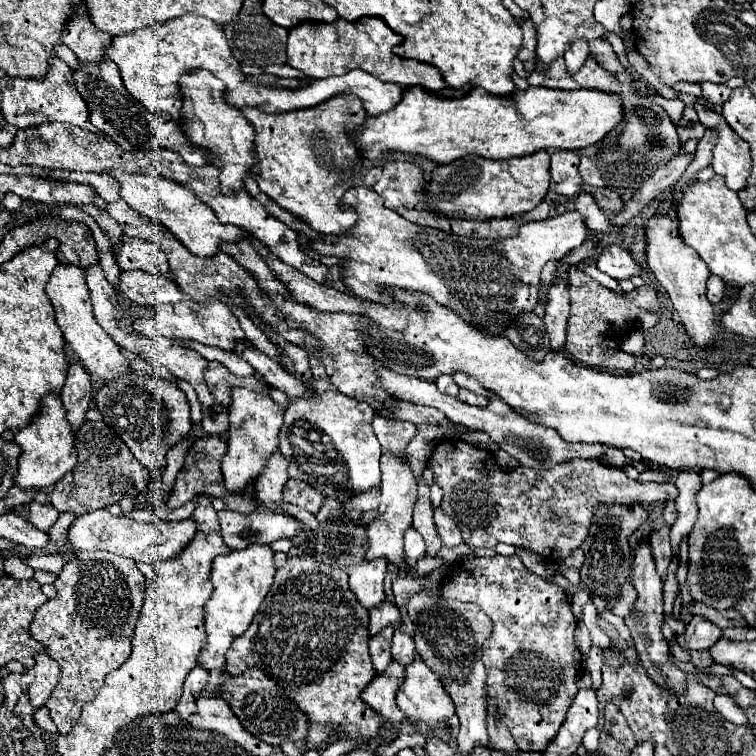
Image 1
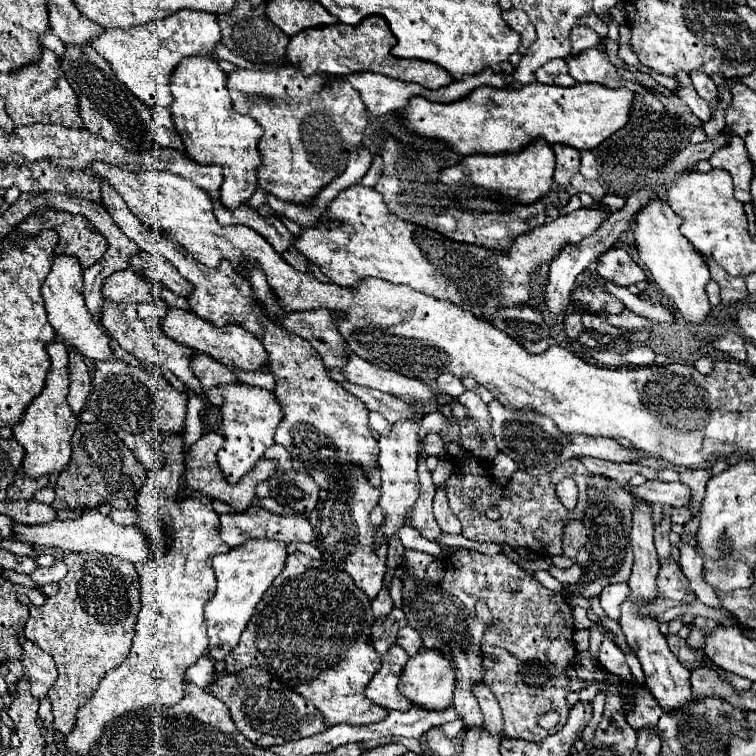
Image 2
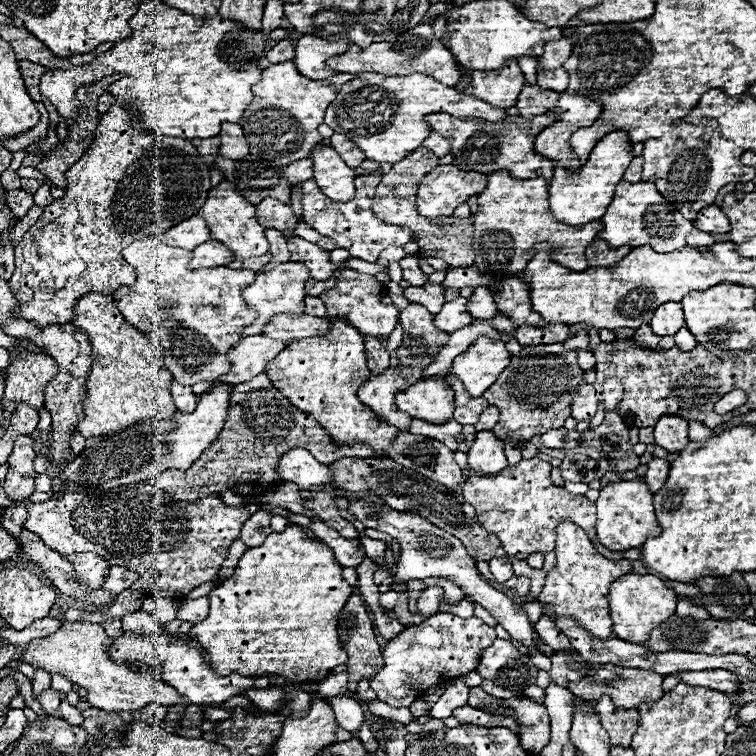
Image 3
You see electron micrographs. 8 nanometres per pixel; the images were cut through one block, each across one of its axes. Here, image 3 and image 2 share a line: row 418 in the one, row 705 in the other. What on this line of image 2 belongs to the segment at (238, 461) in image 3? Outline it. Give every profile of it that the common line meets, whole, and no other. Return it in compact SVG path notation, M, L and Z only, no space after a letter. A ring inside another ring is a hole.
M260 666L220 676L210 684L210 692L228 706L238 732L244 734L252 744L262 748L308 738L328 728L324 716L308 698L302 698L298 692L290 688L284 688Z

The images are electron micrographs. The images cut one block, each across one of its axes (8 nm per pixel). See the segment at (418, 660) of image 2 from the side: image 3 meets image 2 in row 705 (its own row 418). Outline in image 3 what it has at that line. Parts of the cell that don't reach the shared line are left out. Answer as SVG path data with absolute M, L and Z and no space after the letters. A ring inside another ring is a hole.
M420 380L408 390L396 394L398 410L410 418L418 418L430 424L444 424L452 418L454 392L450 384L438 380Z

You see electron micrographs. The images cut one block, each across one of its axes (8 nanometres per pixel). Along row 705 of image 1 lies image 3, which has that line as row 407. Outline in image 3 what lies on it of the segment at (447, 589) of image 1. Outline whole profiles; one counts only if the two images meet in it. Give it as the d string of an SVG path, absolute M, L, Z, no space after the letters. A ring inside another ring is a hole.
M562 342L524 346L518 354L514 354L506 370L494 382L494 386L490 386L484 392L484 398L500 410L500 420L492 430L494 436L500 438L502 442L536 442L538 444L538 438L544 432L552 428L562 428L564 420L570 416L570 404L574 400L576 388L584 384L584 370L578 366L576 360L578 360L578 352L566 350Z

